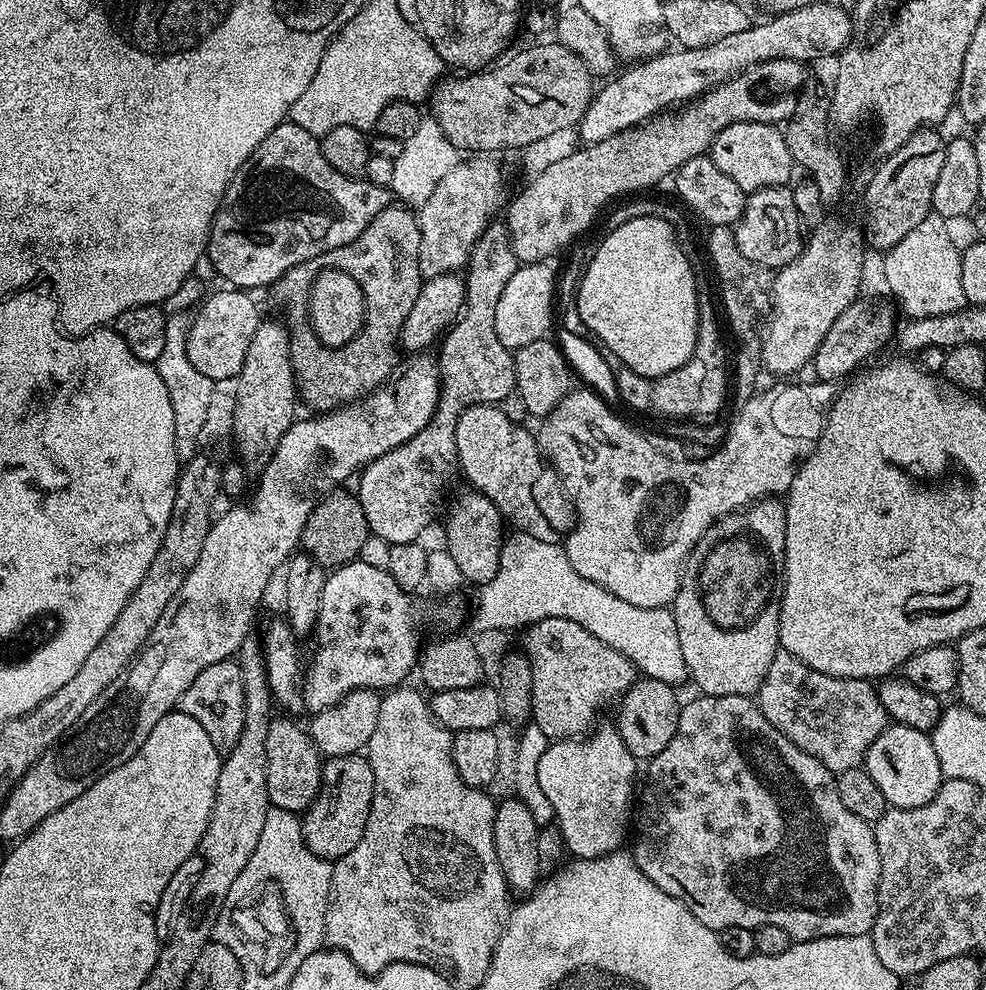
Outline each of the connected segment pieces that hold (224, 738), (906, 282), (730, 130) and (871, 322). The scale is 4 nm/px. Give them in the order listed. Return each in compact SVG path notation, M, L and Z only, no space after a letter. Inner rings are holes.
M231 659L206 666L206 670L202 670L202 674L190 682L190 690L182 694L178 708L204 727L206 734L210 734L210 742L214 742L221 754L227 754L244 729L244 686L239 663Z
M928 213L906 237L883 255L884 280L909 319L940 317L967 307L962 289L961 251L954 242L950 228L949 221L944 217Z
M738 122L734 126L726 126L726 130L712 140L710 155L714 166L738 182L746 194L763 188L779 188L793 179L794 163L784 141L784 133L774 124Z
M864 298L857 299L838 315L837 321L827 331L817 352L813 355L810 368L816 371L815 379L817 381L840 380L843 376L851 377L857 369L869 363L867 360L875 352L882 351L887 346L888 340L890 344L897 328L896 316L892 313L890 305L875 304L874 301L864 300ZM859 364L864 365L859 366Z

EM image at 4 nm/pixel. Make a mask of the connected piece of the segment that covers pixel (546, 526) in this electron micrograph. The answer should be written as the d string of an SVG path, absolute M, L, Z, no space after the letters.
M495 403L471 404L460 415L456 427L459 471L464 471L475 491L498 506L515 531L530 534L538 542L560 544L576 524L576 508L560 483L560 475L540 453L535 435L515 424L500 408Z

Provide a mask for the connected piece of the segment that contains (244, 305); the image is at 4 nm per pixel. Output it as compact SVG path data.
M231 286L225 289L205 298L204 305L191 317L186 338L186 355L191 365L215 382L235 381L239 377L242 362L246 362L246 350L250 350L250 338L254 338L254 330L258 330L262 319L247 291Z

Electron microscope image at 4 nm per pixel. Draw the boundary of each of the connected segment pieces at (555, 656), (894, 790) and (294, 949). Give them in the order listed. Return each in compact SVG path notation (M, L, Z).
M555 616L539 620L537 624L531 625L523 635L525 636L522 651L532 664L534 674L532 706L536 710L544 708L544 720L538 721L539 719L537 719L534 728L548 742L583 737L597 723L597 721L595 722L596 715L611 700L619 701L638 679L638 669L630 658L626 658L626 654L614 650L614 646L606 646L606 642L602 642L602 638L594 638L594 634L590 634L590 630L578 626L578 622L574 622L570 618Z
M889 723L887 728L874 738L870 750L864 755L862 765L874 778L878 790L886 794L886 802L893 808L917 808L926 806L934 794L938 794L945 779L938 766L938 754L934 754L934 742L931 735L922 730L914 730L914 726Z
M269 807L262 835L250 862L242 874L230 886L226 902L218 914L215 943L234 950L240 959L240 968L268 968L268 972L296 972L310 954L321 951L325 943L326 914L332 901L332 864L314 854L304 841L304 826L301 817L294 812Z

